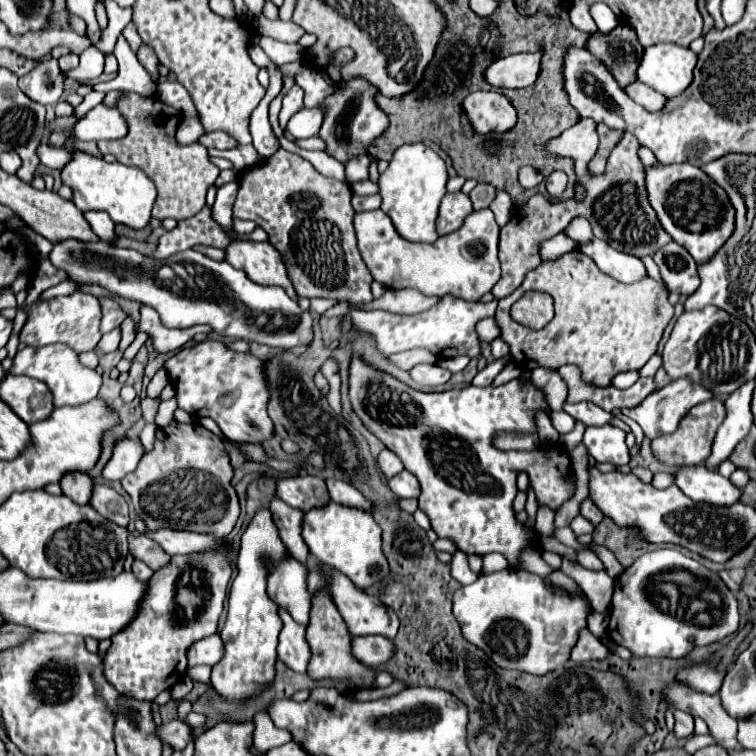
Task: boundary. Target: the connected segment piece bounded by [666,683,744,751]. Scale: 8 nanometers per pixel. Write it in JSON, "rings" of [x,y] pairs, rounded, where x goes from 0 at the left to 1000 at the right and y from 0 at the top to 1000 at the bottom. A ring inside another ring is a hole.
{"rings":[[[892,903],[881,911],[881,925],[889,930],[889,935],[902,938],[915,948],[929,948],[937,956],[939,972],[947,978],[952,988],[971,993],[984,991],[974,975],[974,954],[958,940],[950,919],[923,917],[907,906]]]}

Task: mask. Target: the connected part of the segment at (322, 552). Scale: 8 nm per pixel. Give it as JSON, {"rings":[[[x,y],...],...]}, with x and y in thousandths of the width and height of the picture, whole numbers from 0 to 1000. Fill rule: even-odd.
{"rings":[[[434,665],[434,671],[407,676],[402,681],[399,700],[405,721],[410,724],[410,731],[418,737],[418,742],[444,750],[474,779],[487,779],[497,771],[505,771],[516,761],[513,739],[505,731],[505,700],[484,676]]]}

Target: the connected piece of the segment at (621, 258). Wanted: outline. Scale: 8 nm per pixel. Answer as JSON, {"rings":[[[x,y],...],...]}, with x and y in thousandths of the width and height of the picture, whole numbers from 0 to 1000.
{"rings":[[[794,316],[770,321],[765,329],[772,337],[778,337],[794,353],[796,361],[802,361],[823,374],[844,374],[852,369],[852,364],[857,364],[852,356],[852,348],[847,343],[804,327],[804,321],[799,321]]]}

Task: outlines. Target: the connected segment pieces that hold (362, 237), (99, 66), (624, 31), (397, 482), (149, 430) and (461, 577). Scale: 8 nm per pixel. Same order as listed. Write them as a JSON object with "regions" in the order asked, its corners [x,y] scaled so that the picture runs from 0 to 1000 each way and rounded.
{"regions":[[[[503,276],[471,282],[468,303],[474,313],[474,329],[492,366],[516,382],[545,380],[561,390],[577,390],[577,393],[601,390],[616,398],[632,398],[661,369],[661,345],[659,345],[661,303],[648,276],[622,282],[606,306],[579,313],[577,321],[537,319],[524,308],[516,287]]],[[[119,60],[106,70],[106,86],[93,97],[93,104],[101,107],[127,104],[135,99],[135,91],[138,91],[138,73],[124,60]]],[[[817,33],[804,46],[786,44],[780,46],[775,65],[807,91],[823,118],[841,107],[841,91],[849,81],[852,62],[836,36]]],[[[532,623],[529,628],[513,634],[513,644],[524,649],[526,657],[556,657],[553,634],[542,623]]],[[[193,562],[185,573],[185,586],[190,591],[190,602],[193,602],[193,597],[198,597],[201,586],[204,586],[204,570],[206,570],[206,562]]],[[[603,729],[601,737],[598,737],[598,763],[603,769],[608,769],[611,774],[622,774],[622,771],[628,770],[634,763],[634,761],[618,758],[622,758],[622,750],[619,750],[616,733],[611,729]]]]}

